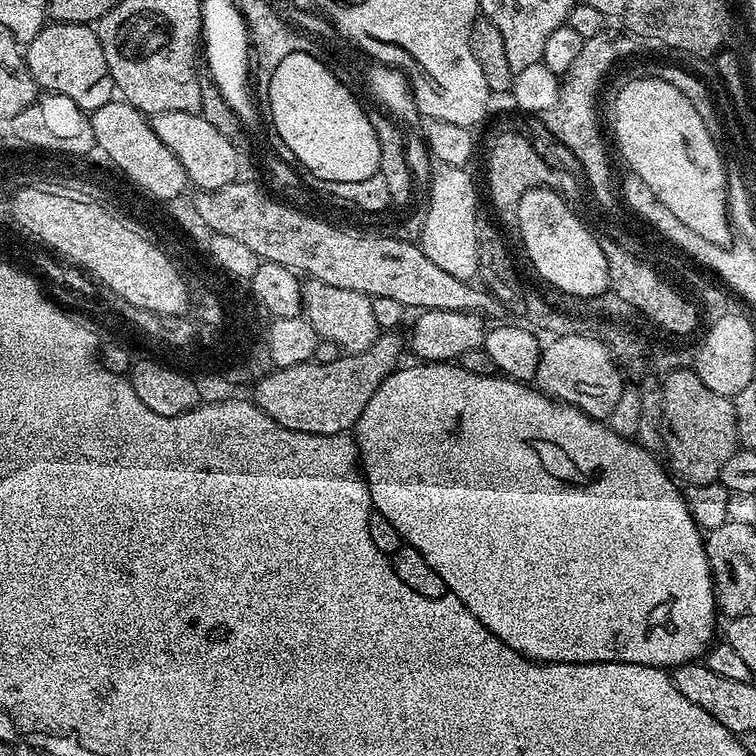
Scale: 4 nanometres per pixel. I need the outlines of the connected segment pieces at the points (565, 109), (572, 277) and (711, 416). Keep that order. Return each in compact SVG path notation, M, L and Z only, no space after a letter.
M605 30L584 42L582 54L578 54L577 60L570 65L570 70L566 70L566 74L560 80L558 102L554 102L550 110L542 113L548 133L564 147L573 161L577 160L580 163L592 196L606 201L609 201L608 190L614 178L612 168L608 165L608 148L604 145L603 134L600 133L600 120L596 117L596 95L599 94L608 71L615 64L630 59L642 47L637 37L620 32Z
M535 188L528 192L520 203L520 225L522 234L519 243L524 244L524 252L528 255L530 263L536 267L536 272L557 292L564 292L567 296L601 296L603 292L609 291L608 267L606 266L606 254L602 254L602 246L599 239L590 229L584 225L585 221L576 216L569 207L567 199L554 188Z
M691 367L676 368L663 377L660 394L660 431L663 451L668 451L671 471L685 485L715 484L722 466L738 450L734 406L729 397L714 394L706 382Z

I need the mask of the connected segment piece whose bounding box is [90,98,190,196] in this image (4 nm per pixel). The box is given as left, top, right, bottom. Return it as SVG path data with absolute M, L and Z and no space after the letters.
M114 98L106 102L106 106L98 106L90 114L90 119L96 125L96 135L100 137L100 143L108 149L116 164L127 168L136 180L150 188L158 196L180 195L190 184L186 170L182 162L178 162L178 154L158 138L158 134L152 129L152 121L145 113L137 110L135 103L123 98Z

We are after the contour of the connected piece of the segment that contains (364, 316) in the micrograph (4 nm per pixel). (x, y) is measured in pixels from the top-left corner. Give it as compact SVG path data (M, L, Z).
M309 279L302 288L302 315L314 326L317 337L337 344L345 353L364 352L382 333L374 318L372 297L342 290L338 286L323 284L320 280Z

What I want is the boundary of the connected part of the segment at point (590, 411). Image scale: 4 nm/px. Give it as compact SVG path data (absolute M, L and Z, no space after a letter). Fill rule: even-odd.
M570 334L549 339L541 347L534 384L545 396L573 404L594 420L604 420L614 410L622 391L619 370L616 357L597 336Z

